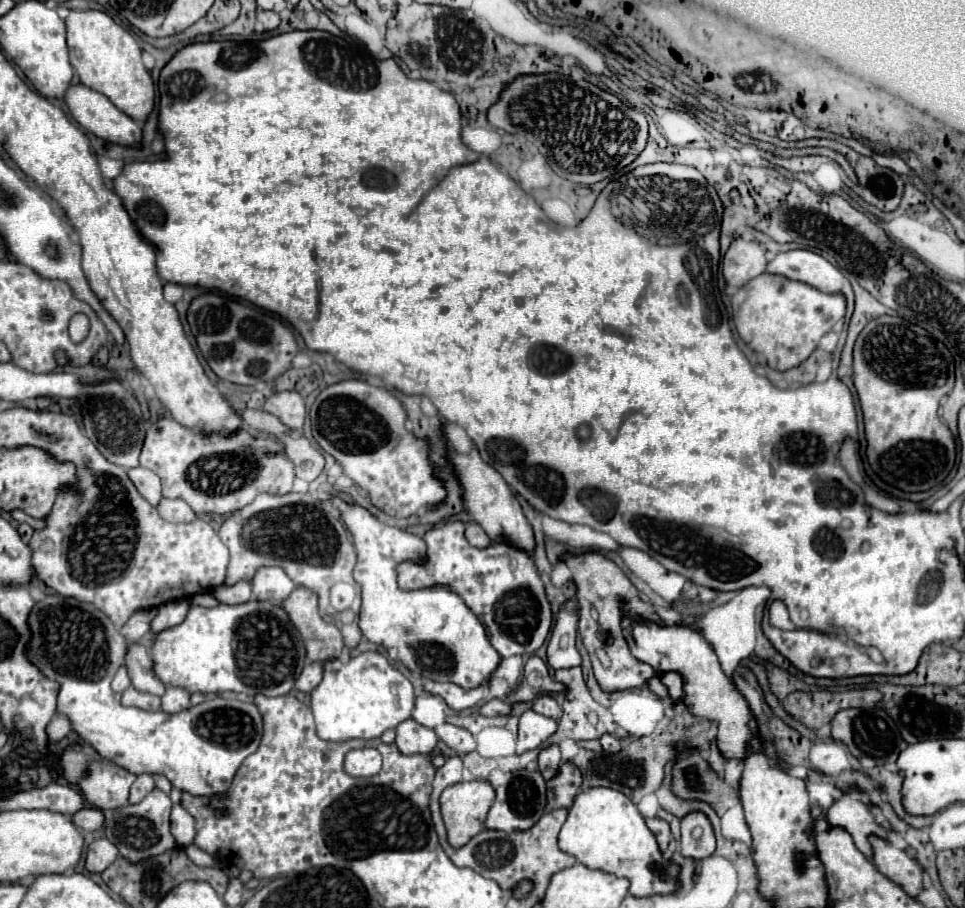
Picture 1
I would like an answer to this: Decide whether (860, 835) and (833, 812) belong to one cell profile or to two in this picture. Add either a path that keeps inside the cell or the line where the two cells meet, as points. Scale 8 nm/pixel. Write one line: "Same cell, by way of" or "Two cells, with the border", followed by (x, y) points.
Same cell, by way of (856, 827)

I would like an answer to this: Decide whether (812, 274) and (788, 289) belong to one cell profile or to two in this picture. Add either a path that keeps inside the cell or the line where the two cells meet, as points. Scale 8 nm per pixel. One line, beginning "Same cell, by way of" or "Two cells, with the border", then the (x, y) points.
Two cells, with the border (766, 272), (784, 275), (789, 279), (807, 283), (807, 285), (827, 293), (842, 293), (847, 300), (845, 321)

